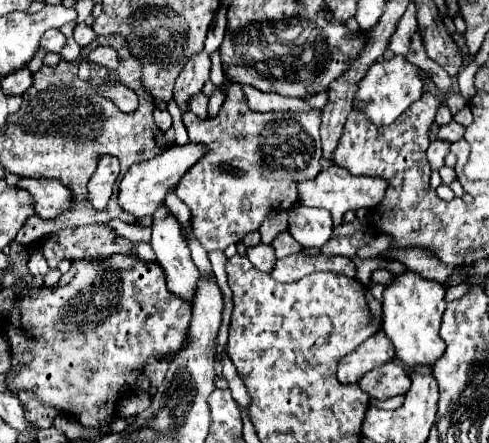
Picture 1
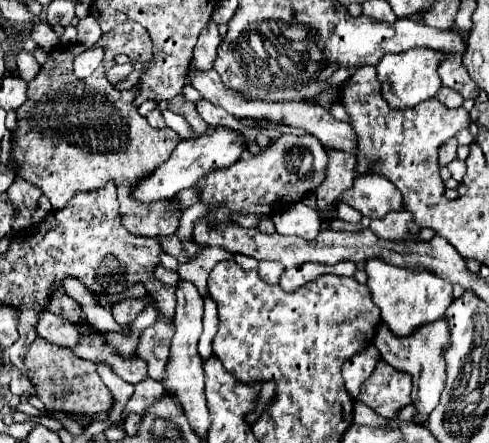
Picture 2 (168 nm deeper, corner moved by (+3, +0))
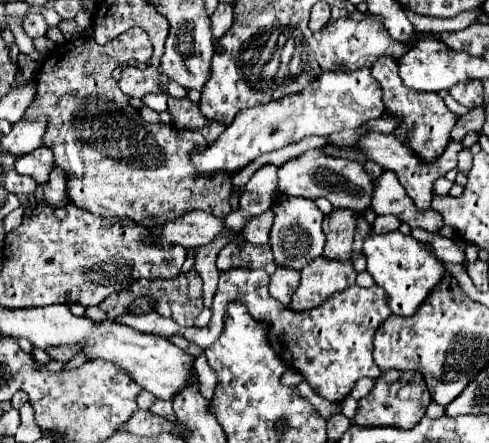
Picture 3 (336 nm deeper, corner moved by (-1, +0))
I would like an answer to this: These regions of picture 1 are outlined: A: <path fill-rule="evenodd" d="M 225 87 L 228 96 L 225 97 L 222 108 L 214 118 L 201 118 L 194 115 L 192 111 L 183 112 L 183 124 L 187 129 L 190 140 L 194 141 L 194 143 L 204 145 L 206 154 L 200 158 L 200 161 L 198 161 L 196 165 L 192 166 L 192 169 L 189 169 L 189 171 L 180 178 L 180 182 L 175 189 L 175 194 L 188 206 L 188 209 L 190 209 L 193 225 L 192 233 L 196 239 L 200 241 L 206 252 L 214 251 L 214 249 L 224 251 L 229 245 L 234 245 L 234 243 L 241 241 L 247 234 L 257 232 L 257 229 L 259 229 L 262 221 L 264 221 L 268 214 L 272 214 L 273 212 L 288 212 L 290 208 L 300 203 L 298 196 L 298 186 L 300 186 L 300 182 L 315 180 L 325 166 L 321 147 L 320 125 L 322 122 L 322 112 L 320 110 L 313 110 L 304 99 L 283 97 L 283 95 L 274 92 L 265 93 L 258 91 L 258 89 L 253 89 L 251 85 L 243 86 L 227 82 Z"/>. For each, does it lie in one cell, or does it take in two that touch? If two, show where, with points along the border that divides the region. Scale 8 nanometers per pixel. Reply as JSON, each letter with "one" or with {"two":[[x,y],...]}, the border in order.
{"A":{"two":[[242,85],[241,88],[247,106],[254,111],[295,113],[312,110]]}}

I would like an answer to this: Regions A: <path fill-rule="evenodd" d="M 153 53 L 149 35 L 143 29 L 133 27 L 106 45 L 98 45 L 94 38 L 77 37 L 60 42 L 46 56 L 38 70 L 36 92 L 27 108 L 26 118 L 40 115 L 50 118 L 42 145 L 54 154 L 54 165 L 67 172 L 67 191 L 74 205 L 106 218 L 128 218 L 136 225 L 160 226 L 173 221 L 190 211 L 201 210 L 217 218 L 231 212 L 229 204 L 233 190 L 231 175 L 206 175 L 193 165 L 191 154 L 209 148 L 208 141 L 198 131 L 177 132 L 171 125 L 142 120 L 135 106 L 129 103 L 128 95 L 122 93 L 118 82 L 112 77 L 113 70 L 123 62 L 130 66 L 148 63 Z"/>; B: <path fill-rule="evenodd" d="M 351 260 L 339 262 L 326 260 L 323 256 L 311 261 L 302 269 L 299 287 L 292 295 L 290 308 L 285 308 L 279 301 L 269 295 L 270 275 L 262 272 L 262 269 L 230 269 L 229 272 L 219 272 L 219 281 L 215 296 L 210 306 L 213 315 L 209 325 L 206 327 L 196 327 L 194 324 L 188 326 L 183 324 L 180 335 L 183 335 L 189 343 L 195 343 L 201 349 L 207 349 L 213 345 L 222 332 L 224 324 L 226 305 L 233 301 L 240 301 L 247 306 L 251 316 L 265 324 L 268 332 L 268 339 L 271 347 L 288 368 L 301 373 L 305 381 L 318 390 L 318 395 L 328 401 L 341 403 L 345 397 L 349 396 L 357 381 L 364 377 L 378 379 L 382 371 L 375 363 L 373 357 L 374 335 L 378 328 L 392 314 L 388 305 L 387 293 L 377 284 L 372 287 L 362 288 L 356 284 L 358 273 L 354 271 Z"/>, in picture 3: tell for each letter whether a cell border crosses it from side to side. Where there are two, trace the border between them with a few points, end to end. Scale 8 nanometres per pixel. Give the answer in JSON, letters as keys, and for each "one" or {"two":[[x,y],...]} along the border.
{"A":"one","B":{"two":[[355,284],[341,292],[335,292],[322,304],[314,308],[299,311],[289,308]]}}

